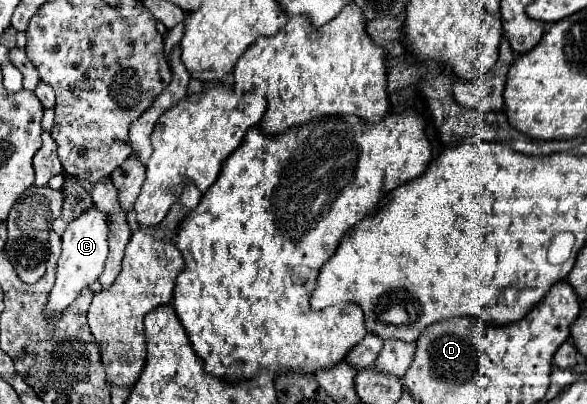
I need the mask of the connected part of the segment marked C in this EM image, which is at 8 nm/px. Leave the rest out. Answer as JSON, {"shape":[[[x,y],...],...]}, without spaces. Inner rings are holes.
{"shape":[[[95,206],[85,210],[79,218],[75,218],[67,226],[67,230],[63,234],[63,252],[61,252],[59,264],[57,264],[57,280],[55,280],[53,290],[49,292],[49,300],[45,304],[47,322],[55,322],[69,308],[69,304],[75,302],[75,298],[81,294],[81,290],[99,278],[105,258],[107,258],[107,234],[109,234],[109,220]]]}

